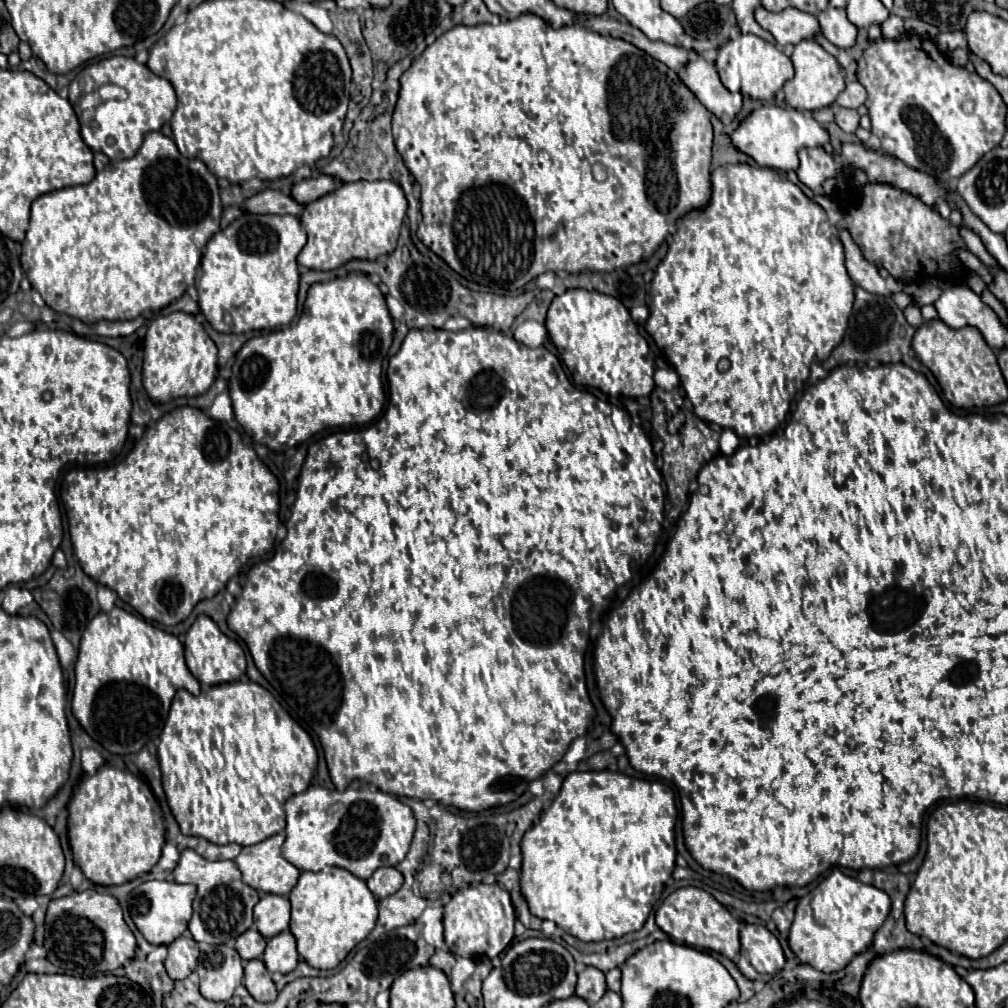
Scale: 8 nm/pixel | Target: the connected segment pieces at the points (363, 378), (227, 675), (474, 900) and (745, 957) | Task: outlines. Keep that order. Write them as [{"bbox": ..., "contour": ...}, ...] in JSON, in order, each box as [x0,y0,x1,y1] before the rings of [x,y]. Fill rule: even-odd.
[{"bbox":[229,272,393,450],"contour":[[[349,272],[343,278],[313,284],[307,292],[305,308],[297,324],[279,332],[251,338],[237,352],[233,374],[229,378],[237,422],[255,442],[265,444],[271,450],[297,446],[325,428],[371,424],[371,420],[381,414],[385,402],[381,364],[389,352],[393,332],[393,318],[389,314],[385,296],[381,294],[379,286],[369,280],[367,274]]]},{"bbox":[185,614,245,684],"contour":[[[201,614],[193,626],[189,628],[187,632],[187,638],[185,638],[185,660],[187,660],[187,666],[191,670],[191,674],[201,682],[201,684],[223,684],[223,682],[235,682],[241,678],[241,674],[245,672],[245,654],[243,654],[243,648],[227,638],[217,622],[213,618],[209,618],[207,614]]]},{"bbox":[443,884,517,958],"contour":[[[479,884],[459,890],[447,904],[443,914],[445,942],[451,952],[473,958],[473,956],[499,956],[515,937],[514,925],[517,916],[507,890],[499,884]]]},{"bbox":[739,924,786,980],"contour":[[[743,924],[740,930],[739,970],[749,980],[781,972],[786,958],[779,940],[763,925]]]}]

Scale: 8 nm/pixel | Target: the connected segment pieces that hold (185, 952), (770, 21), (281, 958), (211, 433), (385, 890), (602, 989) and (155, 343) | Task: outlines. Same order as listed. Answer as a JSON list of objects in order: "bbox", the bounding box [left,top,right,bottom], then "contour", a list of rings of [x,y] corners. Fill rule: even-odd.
[{"bbox":[165,934,199,980],"contour":[[[183,934],[169,944],[165,970],[173,980],[185,980],[197,968],[197,960],[199,960],[197,942],[189,934]]]},{"bbox":[755,6,819,46],"contour":[[[757,6],[755,20],[763,30],[767,30],[775,36],[779,46],[797,44],[805,38],[811,38],[813,34],[819,34],[817,18],[813,14],[801,12],[797,8],[785,8],[781,12],[769,12],[763,6]]]},{"bbox":[263,930,299,974],"contour":[[[285,930],[285,932],[273,936],[267,942],[263,960],[265,960],[265,966],[269,972],[283,972],[283,974],[291,972],[299,962],[293,934],[289,930]]]},{"bbox":[61,406,279,626],"contour":[[[181,406],[165,414],[153,428],[145,432],[141,440],[137,440],[135,448],[127,454],[127,458],[119,466],[85,468],[85,470],[69,472],[61,482],[61,500],[65,504],[67,518],[69,518],[73,550],[85,574],[93,576],[93,580],[115,590],[119,598],[127,602],[129,606],[133,606],[143,618],[155,620],[167,626],[183,622],[191,614],[197,602],[205,598],[213,598],[217,592],[225,590],[229,578],[237,574],[249,558],[271,552],[275,546],[275,534],[279,526],[279,480],[275,478],[275,474],[259,460],[253,446],[243,442],[237,428],[231,428],[225,422],[217,422],[211,416],[207,416],[203,410],[193,408],[193,406]]]},{"bbox":[367,866,403,900],"contour":[[[393,866],[377,868],[373,876],[367,880],[367,886],[377,900],[395,894],[401,888],[401,884],[403,884],[403,874]]]},{"bbox":[575,966,607,1004],"contour":[[[587,966],[585,970],[579,972],[579,980],[577,980],[577,988],[575,994],[585,998],[589,1004],[595,1004],[597,1000],[601,1000],[601,996],[607,992],[607,984],[605,984],[605,974],[593,966]]]},{"bbox":[143,312,217,402],"contour":[[[171,312],[155,318],[145,336],[143,386],[155,402],[169,402],[181,396],[199,396],[209,390],[217,374],[217,346],[205,328],[191,314]]]}]

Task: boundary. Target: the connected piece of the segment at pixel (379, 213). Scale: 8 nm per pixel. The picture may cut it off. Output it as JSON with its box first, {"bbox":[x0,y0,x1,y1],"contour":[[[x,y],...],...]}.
{"bbox":[297,180,407,270],"contour":[[[389,180],[345,182],[335,192],[305,206],[301,224],[307,232],[307,244],[299,252],[297,262],[313,270],[333,270],[351,258],[375,260],[381,254],[391,254],[397,246],[405,212],[407,198],[399,184]]]}

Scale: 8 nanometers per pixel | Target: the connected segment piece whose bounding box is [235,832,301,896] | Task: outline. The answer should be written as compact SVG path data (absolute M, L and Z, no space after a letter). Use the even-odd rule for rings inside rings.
M279 832L263 842L245 846L235 858L245 884L269 894L287 896L299 880L299 870L281 854L285 834Z

